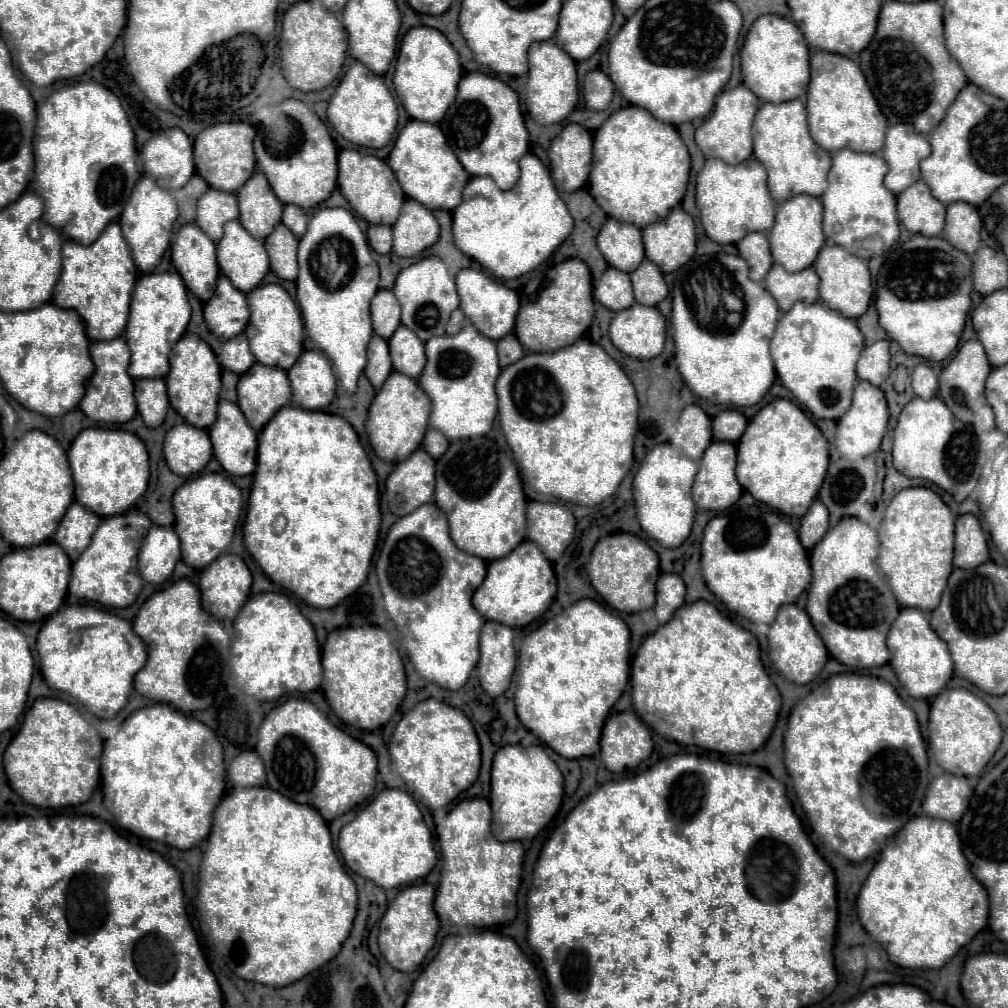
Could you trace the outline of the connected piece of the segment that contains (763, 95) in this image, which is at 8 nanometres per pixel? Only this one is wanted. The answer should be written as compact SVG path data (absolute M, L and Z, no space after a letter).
M763 15L751 25L741 47L741 73L743 83L763 101L783 103L797 99L809 85L809 47L799 27L779 15Z

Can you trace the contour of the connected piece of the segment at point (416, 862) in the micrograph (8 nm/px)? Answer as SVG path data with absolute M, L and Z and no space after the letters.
M383 789L363 811L359 811L357 817L341 829L337 849L347 869L371 879L383 889L415 883L437 863L437 853L421 809L413 797L401 789Z

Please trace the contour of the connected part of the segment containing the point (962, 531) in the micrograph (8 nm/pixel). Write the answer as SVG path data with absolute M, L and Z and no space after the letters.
M959 515L955 521L955 568L973 569L989 559L987 541L975 515Z

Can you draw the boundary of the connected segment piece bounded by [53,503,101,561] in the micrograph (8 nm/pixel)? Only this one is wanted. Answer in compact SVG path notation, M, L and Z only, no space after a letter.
M71 503L53 541L69 555L71 561L75 561L89 545L89 539L93 537L93 531L97 529L99 521L101 519L89 509L81 507L79 503Z

